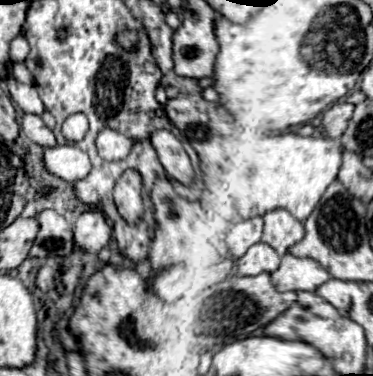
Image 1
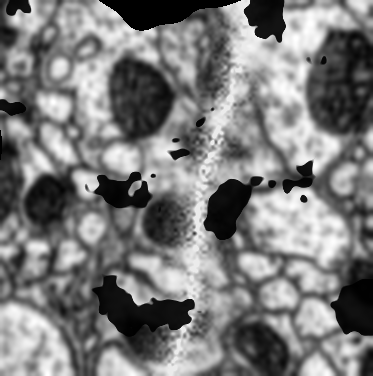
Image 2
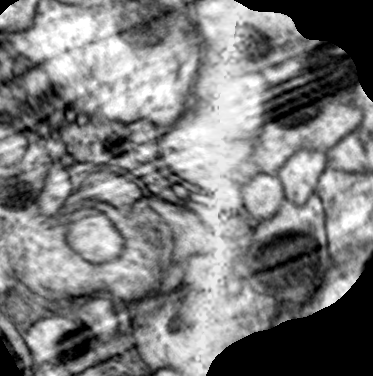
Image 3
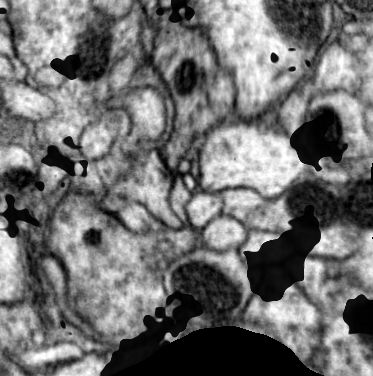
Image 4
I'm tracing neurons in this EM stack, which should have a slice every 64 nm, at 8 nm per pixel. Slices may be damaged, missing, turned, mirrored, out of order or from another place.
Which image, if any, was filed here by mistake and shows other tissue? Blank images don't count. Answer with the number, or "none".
none

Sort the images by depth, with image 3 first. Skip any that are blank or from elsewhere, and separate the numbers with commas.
3, 4, 1, 2

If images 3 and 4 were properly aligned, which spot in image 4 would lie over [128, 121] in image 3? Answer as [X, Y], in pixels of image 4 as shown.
[221, 67]

